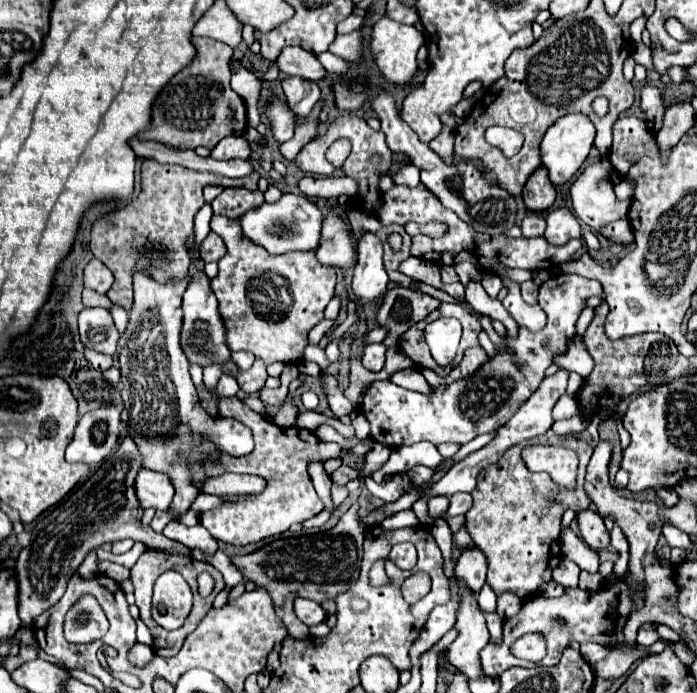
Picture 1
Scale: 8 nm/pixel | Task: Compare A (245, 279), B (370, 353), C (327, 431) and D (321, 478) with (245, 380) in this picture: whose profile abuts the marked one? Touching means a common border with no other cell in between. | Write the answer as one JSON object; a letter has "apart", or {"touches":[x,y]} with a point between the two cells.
{"A":{"touches":[261,360]},"B":"apart","C":"apart","D":"apart"}

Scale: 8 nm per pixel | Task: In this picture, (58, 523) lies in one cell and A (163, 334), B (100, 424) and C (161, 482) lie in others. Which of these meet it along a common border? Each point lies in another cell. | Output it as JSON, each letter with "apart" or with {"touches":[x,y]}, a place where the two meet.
{"A":{"touches":[138,449]},"B":{"touches":[108,456]},"C":{"touches":[135,489]}}

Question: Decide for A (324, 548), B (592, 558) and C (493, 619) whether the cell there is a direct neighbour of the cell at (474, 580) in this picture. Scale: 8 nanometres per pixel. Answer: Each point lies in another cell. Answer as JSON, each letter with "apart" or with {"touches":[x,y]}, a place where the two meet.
{"A":"apart","B":"apart","C":"apart"}

